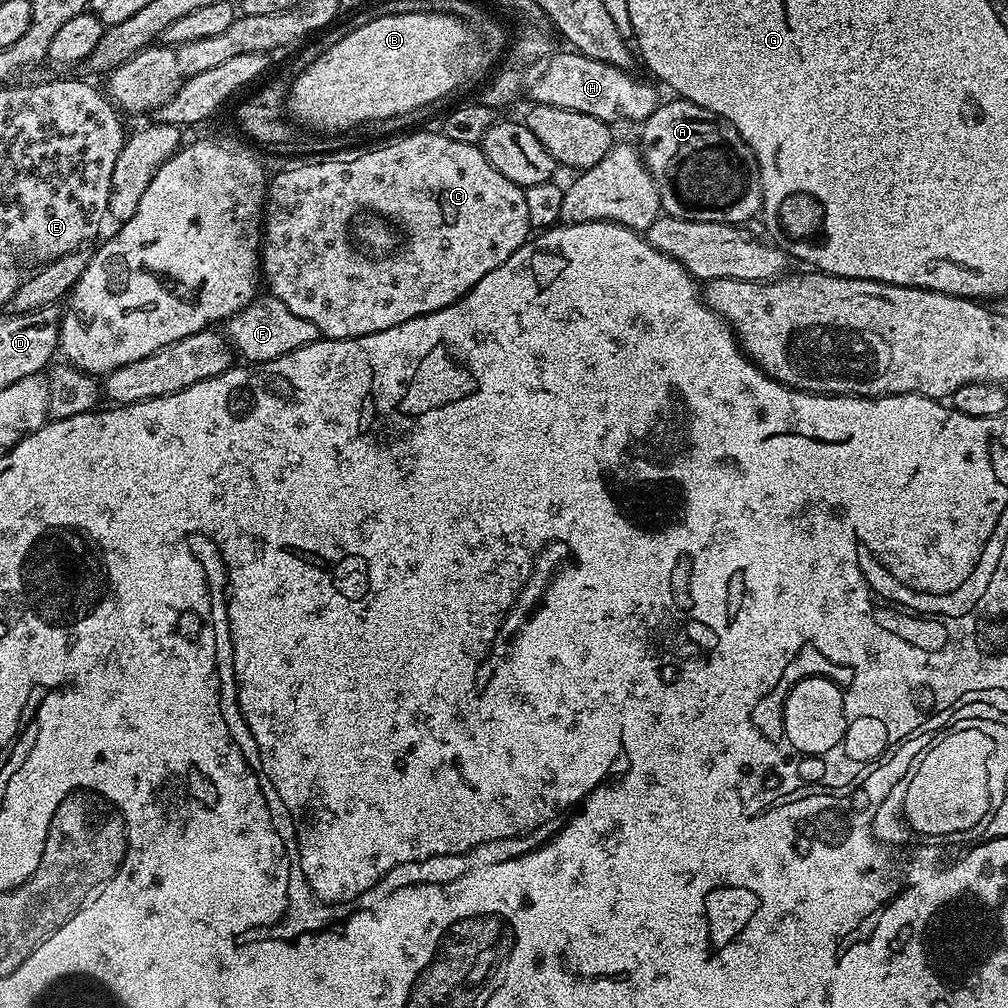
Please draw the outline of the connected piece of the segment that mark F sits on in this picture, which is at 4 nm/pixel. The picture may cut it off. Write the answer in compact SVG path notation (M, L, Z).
M271 294L257 295L241 312L229 316L226 321L226 335L233 349L245 356L245 361L257 364L264 364L282 354L290 354L321 339L318 326L314 326L314 322L298 318L298 314L294 314L279 298Z

